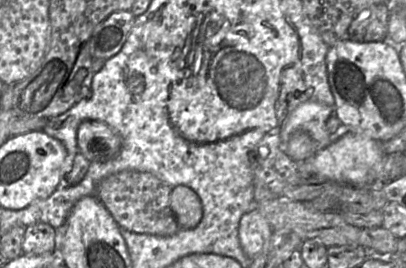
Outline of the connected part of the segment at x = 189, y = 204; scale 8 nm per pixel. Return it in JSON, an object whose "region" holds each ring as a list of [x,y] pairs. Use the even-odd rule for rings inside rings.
{"region":[[[178,185],[170,196],[171,208],[180,228],[195,228],[203,217],[203,207],[199,196],[190,187]]]}

